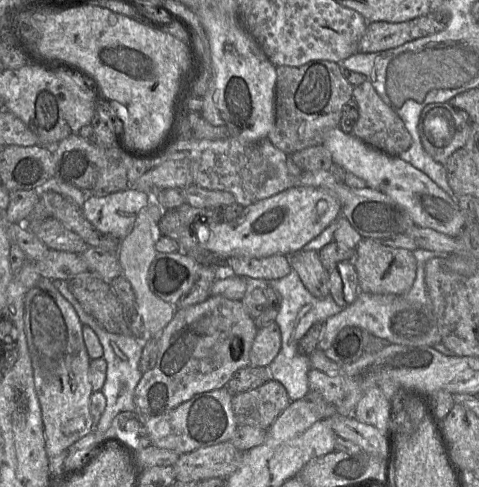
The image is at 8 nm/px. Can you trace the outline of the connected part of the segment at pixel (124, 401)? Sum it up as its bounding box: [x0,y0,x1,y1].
[51,280,144,435]

